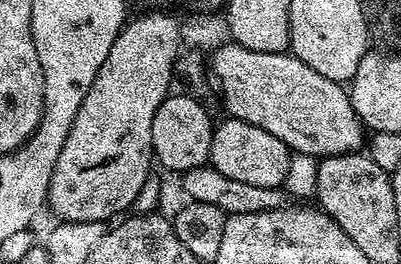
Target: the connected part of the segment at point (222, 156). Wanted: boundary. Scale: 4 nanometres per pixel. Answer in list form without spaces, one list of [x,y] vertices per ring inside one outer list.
[[[226,117],[223,120],[223,123],[219,122],[214,129],[214,140],[210,150],[212,166],[220,173],[224,173],[224,177],[233,177],[235,181],[245,181],[248,185],[260,185],[261,187],[281,188],[284,177],[288,173],[288,161],[292,154],[290,148],[284,145],[284,141],[280,137],[272,137],[272,133],[268,133],[256,125],[233,117]]]

